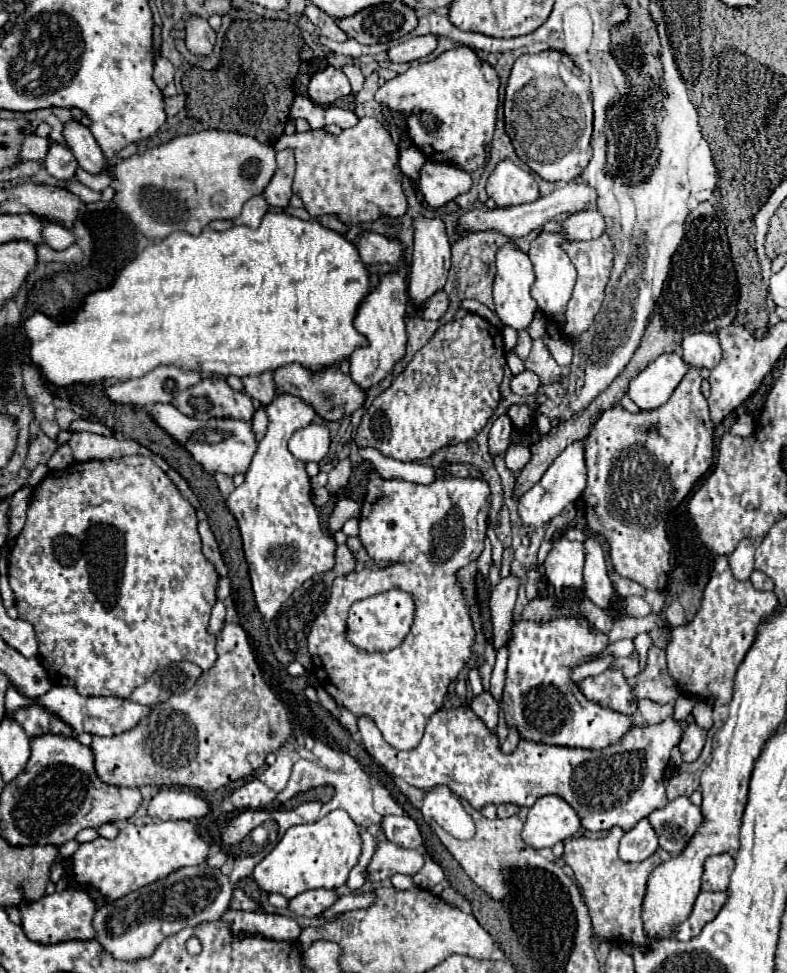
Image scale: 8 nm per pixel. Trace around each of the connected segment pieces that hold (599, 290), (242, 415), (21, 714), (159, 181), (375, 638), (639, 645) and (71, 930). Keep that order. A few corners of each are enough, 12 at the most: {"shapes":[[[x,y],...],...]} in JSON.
{"shapes":[[[606,233],[574,241],[566,253],[578,269],[564,333],[592,325],[614,255]],[[206,377],[172,403],[188,417],[252,421],[252,399]],[[38,703],[6,717],[30,738],[46,733],[74,735],[70,725]],[[218,129],[102,173],[148,239],[236,219],[276,151]],[[398,587],[352,603],[346,639],[366,653],[408,635],[414,597]],[[640,633],[634,639],[636,651],[640,653],[640,667],[644,669],[646,653],[652,647],[648,633]],[[68,887],[18,905],[34,943],[94,939],[94,901]]]}

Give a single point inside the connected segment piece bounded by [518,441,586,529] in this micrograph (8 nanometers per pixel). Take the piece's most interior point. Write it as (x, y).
(564, 481)

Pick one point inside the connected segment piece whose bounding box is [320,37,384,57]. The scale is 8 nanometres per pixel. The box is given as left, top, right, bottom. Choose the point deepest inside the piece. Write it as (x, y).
(350, 47)

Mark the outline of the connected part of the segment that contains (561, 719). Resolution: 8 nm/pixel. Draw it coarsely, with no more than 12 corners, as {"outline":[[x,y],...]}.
{"outline":[[584,615],[516,621],[502,691],[520,739],[604,749],[632,719],[574,667],[608,647]]}

